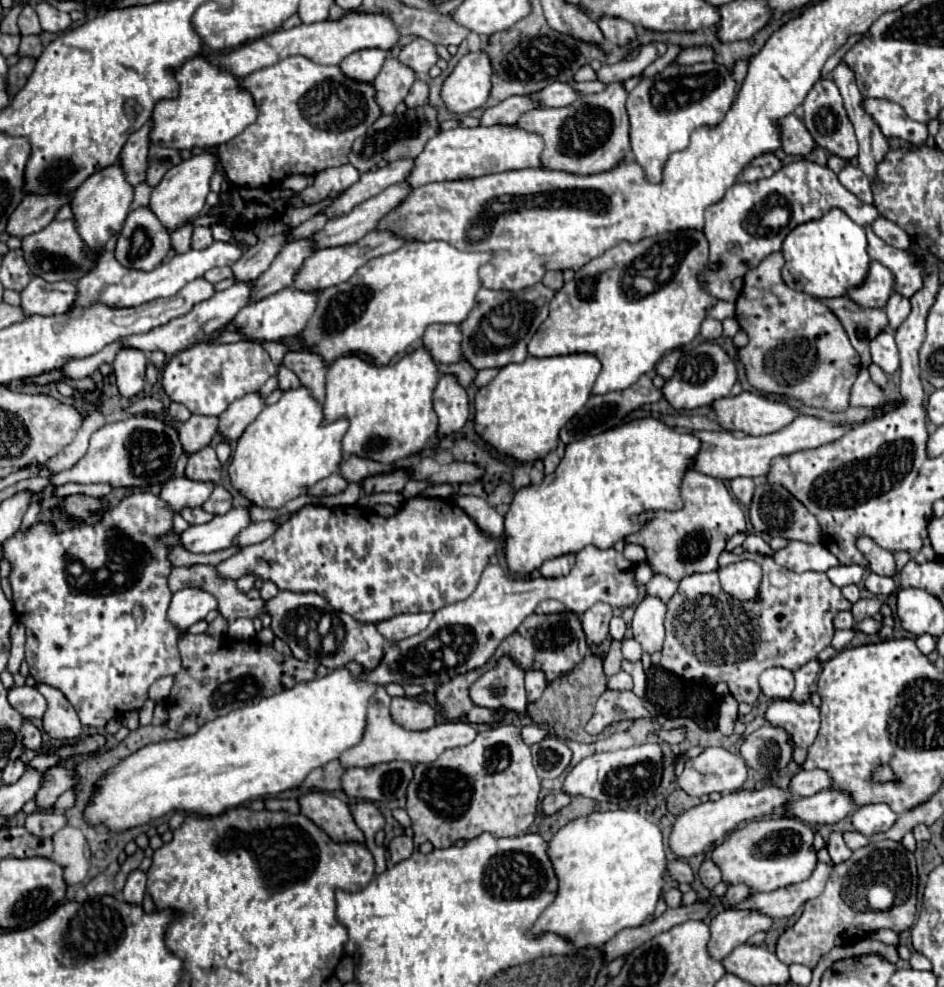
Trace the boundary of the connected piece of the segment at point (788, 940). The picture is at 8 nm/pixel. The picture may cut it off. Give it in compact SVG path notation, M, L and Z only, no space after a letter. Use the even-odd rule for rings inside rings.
M873 840L865 848L855 850L847 862L841 862L841 864L833 866L825 890L817 898L805 902L803 914L799 916L799 920L791 928L787 928L783 932L783 936L779 938L775 954L785 964L805 964L807 968L813 970L817 960L823 954L827 954L833 946L853 944L853 942L865 938L867 934L871 934L871 932L875 932L879 928L889 928L893 932L903 932L903 930L911 928L911 924L915 922L915 904L917 904L917 866L915 866L915 856L909 850L905 850L901 842ZM875 884L885 884L895 894L895 902L893 902L893 906L889 910L869 910L867 892Z

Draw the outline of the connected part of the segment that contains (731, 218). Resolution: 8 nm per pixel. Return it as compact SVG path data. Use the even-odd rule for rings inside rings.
M799 160L783 166L775 176L757 180L757 182L739 182L731 186L725 198L705 210L705 236L709 240L709 256L721 264L721 272L713 272L713 276L705 276L709 282L709 292L719 300L735 302L737 292L731 288L731 280L745 276L751 268L755 268L769 252L781 248L785 236L799 224L819 220L831 208L843 210L847 216L859 224L871 224L877 220L877 210L873 206L865 206L855 194L851 194L831 172L827 166L819 166L815 162Z

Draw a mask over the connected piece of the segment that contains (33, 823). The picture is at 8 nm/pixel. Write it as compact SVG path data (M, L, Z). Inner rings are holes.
M33 812L25 822L25 828L29 828L35 836L53 836L63 826L67 826L67 816L57 812Z

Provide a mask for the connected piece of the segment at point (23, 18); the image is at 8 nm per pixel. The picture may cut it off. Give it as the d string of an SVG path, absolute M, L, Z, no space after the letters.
M25 6L23 12L19 14L19 30L23 36L27 34L41 34L41 26L39 26L39 20L37 20L37 14L33 10L33 6Z

